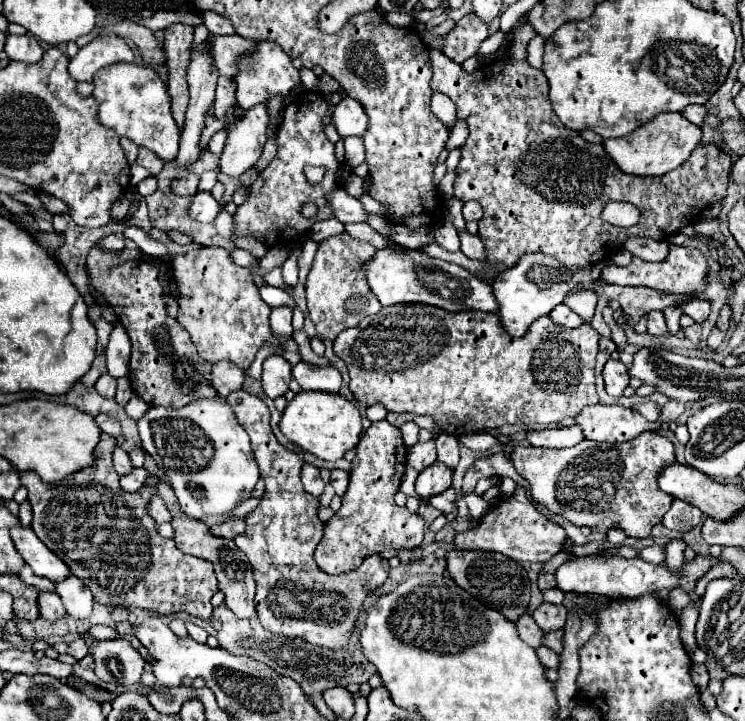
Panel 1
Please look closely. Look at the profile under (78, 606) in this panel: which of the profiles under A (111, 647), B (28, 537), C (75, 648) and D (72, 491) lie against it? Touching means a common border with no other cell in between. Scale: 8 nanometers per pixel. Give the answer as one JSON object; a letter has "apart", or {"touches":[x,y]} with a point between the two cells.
{"A":"apart","B":{"touches":[61,579]},"C":"apart","D":{"touches":[84,584]}}

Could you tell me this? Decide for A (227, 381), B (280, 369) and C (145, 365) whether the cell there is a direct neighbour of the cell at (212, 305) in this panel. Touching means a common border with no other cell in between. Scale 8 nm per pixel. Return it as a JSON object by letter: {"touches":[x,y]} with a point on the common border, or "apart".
{"A":{"touches":[229,361]},"B":{"touches":[284,358]},"C":{"touches":[192,341]}}

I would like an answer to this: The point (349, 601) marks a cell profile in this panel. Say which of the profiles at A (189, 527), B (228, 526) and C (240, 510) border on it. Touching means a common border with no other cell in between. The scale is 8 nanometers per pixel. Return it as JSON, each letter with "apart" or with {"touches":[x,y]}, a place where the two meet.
{"A":{"touches":[252,573]},"B":{"touches":[244,529]},"C":{"touches":[253,509]}}

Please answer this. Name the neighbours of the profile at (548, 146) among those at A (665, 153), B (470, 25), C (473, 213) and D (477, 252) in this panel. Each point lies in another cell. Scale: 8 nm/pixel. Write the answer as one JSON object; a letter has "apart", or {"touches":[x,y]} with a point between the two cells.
{"A":{"touches":[639,175]},"B":{"touches":[449,59]},"C":{"touches":[480,205]},"D":{"touches":[484,246]}}

